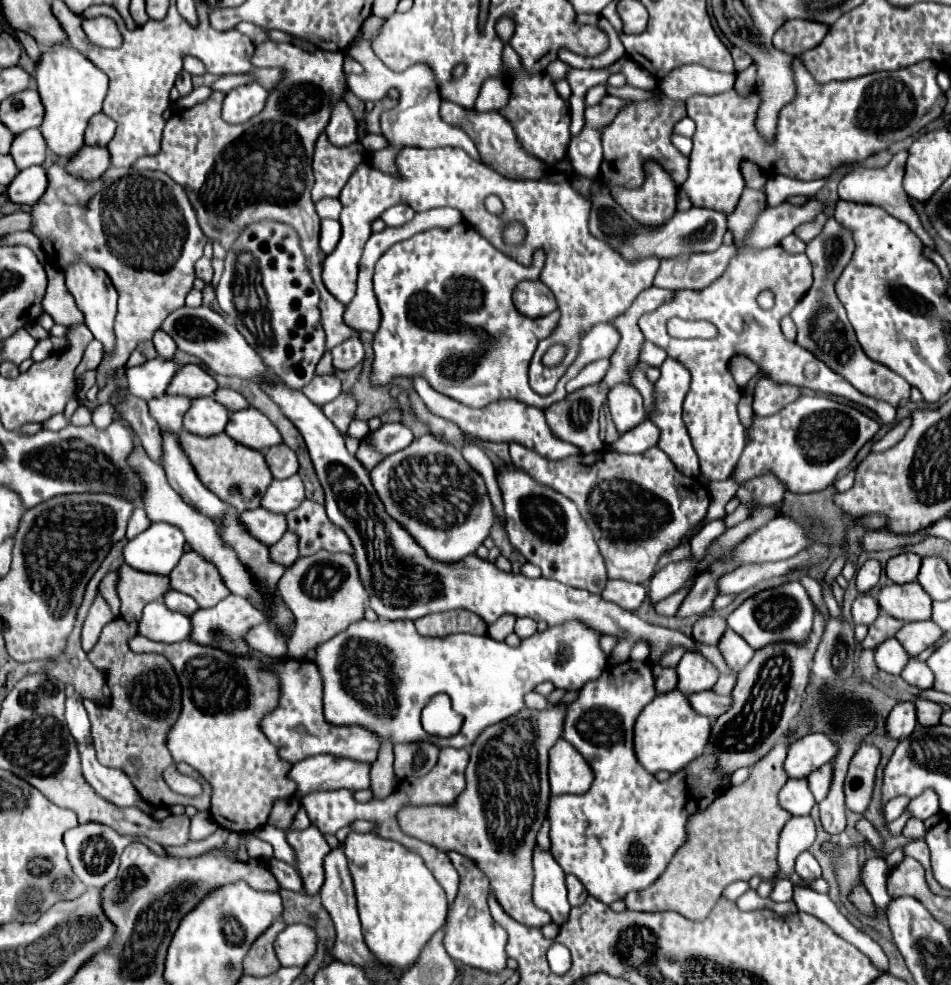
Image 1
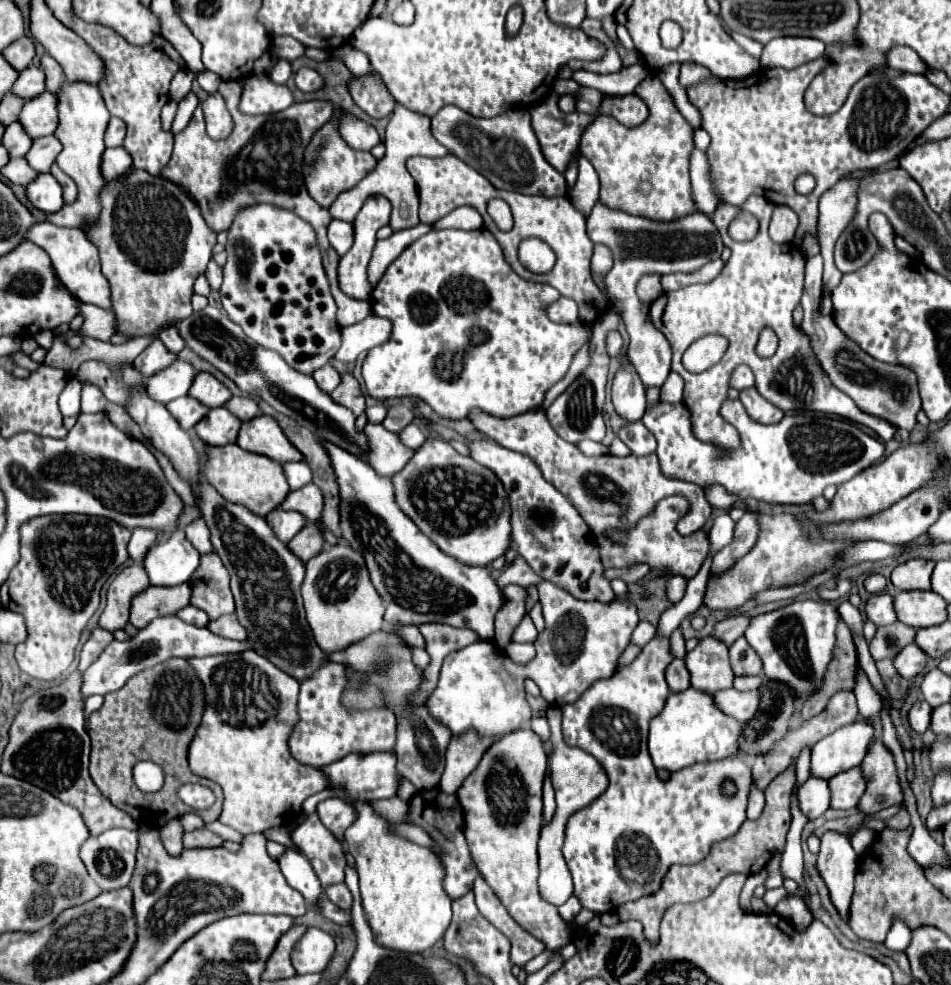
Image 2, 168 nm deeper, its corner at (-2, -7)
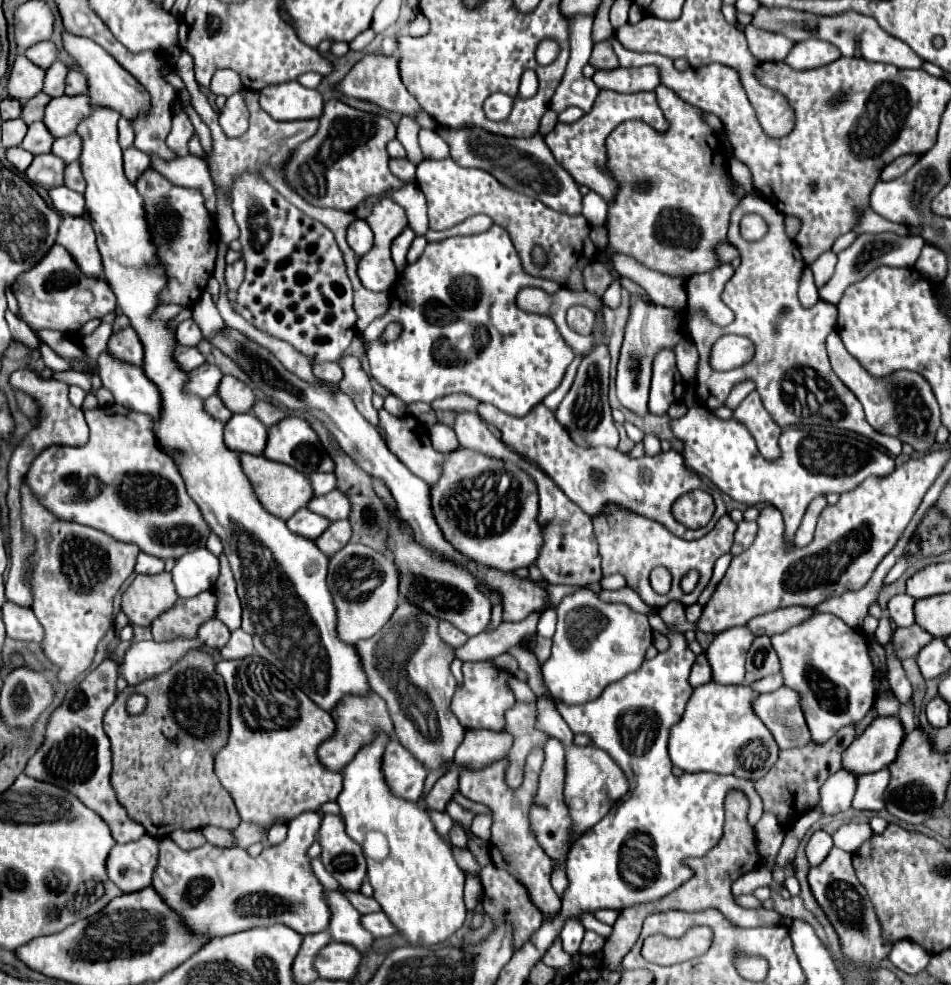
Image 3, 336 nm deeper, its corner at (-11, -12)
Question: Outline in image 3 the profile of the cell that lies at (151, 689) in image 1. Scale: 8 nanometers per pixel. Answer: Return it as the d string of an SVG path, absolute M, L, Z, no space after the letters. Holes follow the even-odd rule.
M199 648L189 650L167 672L143 680L137 686L127 686L125 690L121 690L117 694L117 700L105 712L103 726L107 736L111 738L113 750L113 788L117 792L119 802L127 806L129 816L137 820L153 838L167 838L177 828L199 830L205 826L219 826L235 830L241 822L231 794L219 784L213 772L215 754L229 740L229 696L223 678L215 672L215 662L217 658L213 658L209 652L203 652ZM133 692L141 692L149 698L147 710L141 716L131 716L125 710L125 702ZM165 726L173 726L179 736L177 742L169 742L163 736Z

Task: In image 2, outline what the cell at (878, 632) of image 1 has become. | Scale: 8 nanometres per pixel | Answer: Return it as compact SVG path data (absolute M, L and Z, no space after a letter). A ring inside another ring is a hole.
M900 621L880 627L876 631L876 637L870 643L870 653L876 661L878 659L892 659L894 655L898 655L898 651L902 647L906 647L914 641L914 635L916 635L916 629L908 627Z

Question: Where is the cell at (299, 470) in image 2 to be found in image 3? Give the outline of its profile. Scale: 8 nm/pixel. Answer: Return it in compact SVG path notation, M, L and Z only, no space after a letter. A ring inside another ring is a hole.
M315 474L315 476L309 476L309 478L311 478L313 490L315 490L315 496L327 494L327 492L337 488L337 478L333 474Z

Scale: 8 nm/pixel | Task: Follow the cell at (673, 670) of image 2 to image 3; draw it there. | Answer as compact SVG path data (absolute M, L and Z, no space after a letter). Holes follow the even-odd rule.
M699 654L695 664L693 664L693 670L691 670L691 676L689 676L689 682L693 688L701 686L701 684L707 684L711 682L713 674L711 674L711 666L709 666L709 660L705 654Z

